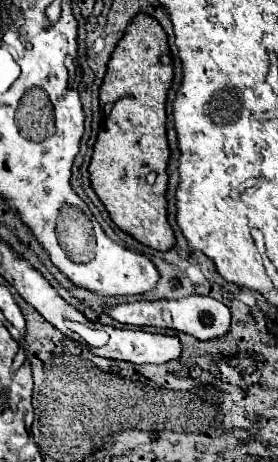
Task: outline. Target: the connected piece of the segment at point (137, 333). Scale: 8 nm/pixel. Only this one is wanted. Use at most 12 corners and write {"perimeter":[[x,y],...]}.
{"perimeter":[[100,327],[98,357],[162,365],[180,357],[174,335]]}

